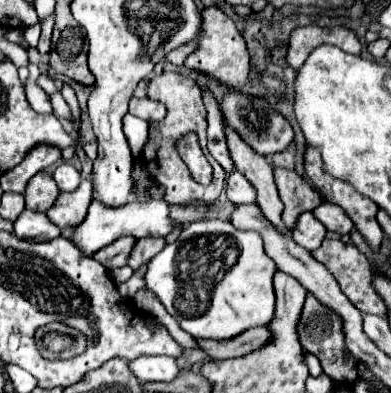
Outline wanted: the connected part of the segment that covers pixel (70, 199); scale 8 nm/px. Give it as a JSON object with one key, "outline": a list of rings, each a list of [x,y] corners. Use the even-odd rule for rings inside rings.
{"outline":[[[84,176],[80,188],[76,192],[60,194],[56,204],[46,212],[46,216],[58,228],[74,228],[86,218],[90,202],[92,202],[92,184],[90,178]]]}

